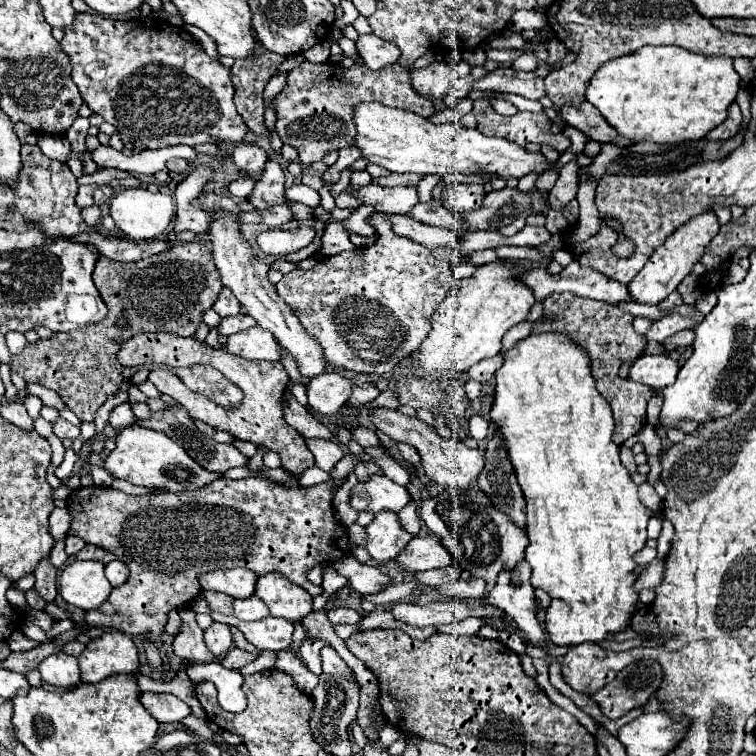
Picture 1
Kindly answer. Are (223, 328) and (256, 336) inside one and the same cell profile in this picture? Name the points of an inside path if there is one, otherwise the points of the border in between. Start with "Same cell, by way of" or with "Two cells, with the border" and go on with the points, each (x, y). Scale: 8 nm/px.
Two cells, with the border (228, 337), (230, 335), (233, 335), (234, 333), (238, 333), (238, 331), (243, 331), (244, 329), (255, 327), (257, 324)

